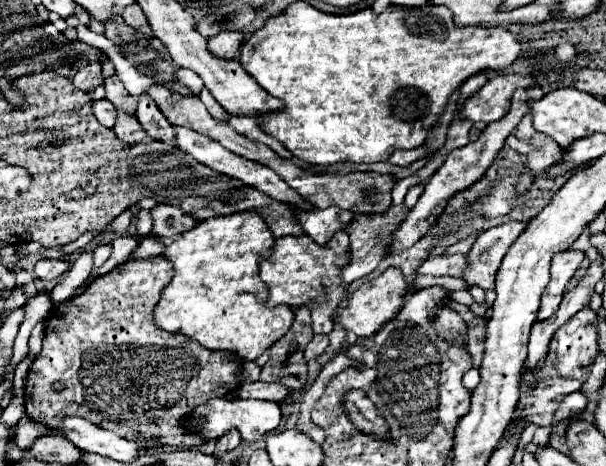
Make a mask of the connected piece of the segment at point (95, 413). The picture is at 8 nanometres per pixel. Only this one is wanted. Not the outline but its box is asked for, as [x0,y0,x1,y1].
[26,256,242,450]

